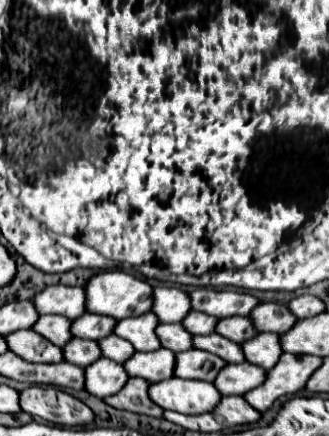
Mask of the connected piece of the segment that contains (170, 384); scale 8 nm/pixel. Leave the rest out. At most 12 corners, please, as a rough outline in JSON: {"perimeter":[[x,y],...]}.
{"perimeter":[[168,378],[150,384],[162,410],[204,414],[220,394],[212,382]]}

